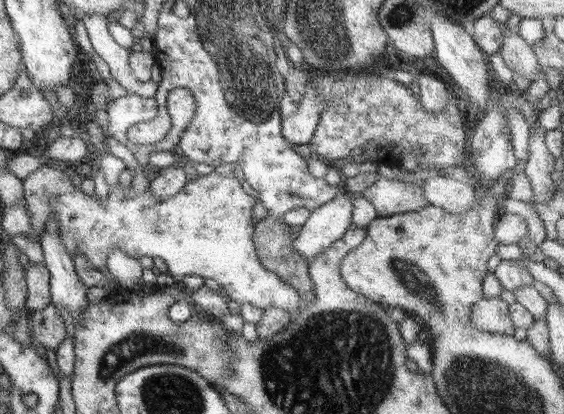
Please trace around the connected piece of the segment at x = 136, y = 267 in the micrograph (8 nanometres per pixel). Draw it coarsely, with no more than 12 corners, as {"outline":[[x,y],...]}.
{"outline":[[112,249],[106,266],[121,289],[142,276],[137,258]]}

